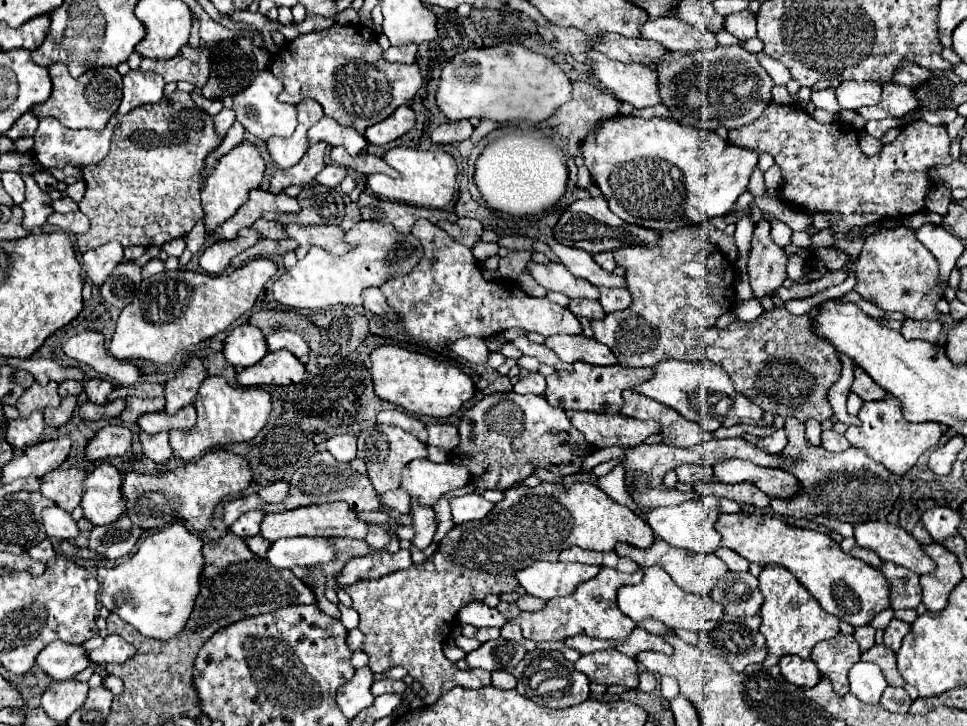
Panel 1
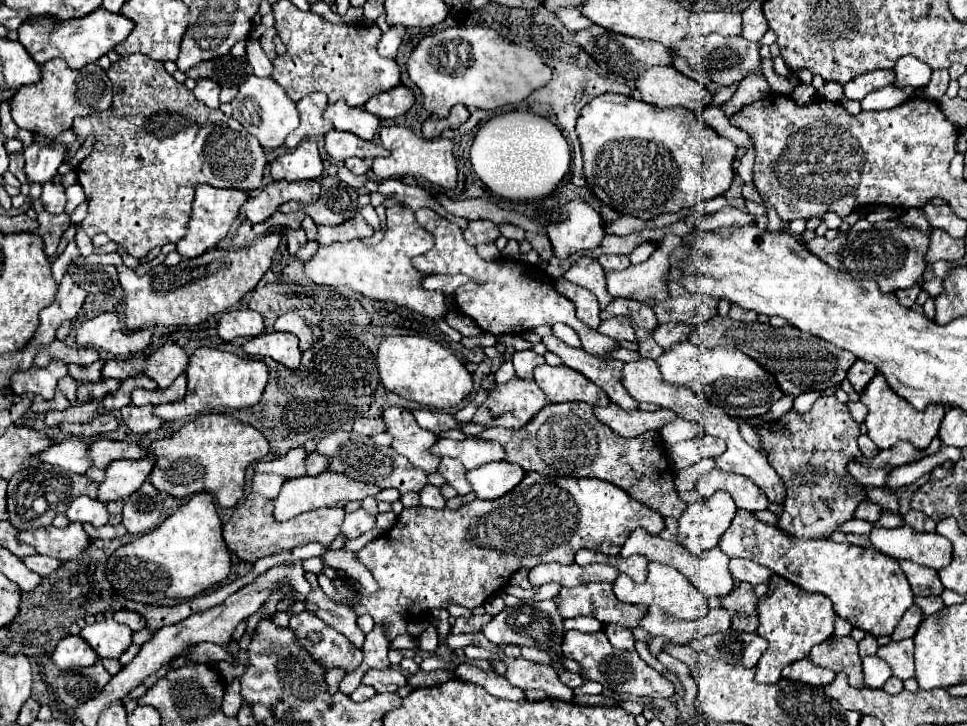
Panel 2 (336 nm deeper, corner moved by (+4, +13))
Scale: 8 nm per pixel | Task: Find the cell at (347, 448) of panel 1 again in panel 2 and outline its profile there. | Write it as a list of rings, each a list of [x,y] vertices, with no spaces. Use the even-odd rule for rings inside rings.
[[[355,419],[353,431],[373,437],[373,435],[385,431],[385,423],[383,423],[383,419]]]

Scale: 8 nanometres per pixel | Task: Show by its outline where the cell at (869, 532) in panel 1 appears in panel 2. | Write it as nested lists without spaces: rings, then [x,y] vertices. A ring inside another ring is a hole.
[[[907,525],[897,529],[873,527],[869,539],[877,551],[893,559],[909,559],[931,569],[941,569],[951,561],[951,543],[937,533],[917,533]]]

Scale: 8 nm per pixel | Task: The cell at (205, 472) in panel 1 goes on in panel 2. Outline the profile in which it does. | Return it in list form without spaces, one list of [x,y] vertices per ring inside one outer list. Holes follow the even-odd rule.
[[[201,415],[185,423],[173,437],[157,441],[151,449],[155,467],[151,471],[151,485],[171,497],[185,497],[193,493],[211,493],[219,507],[235,507],[243,497],[245,469],[269,453],[269,443],[251,425],[241,425],[233,415]]]

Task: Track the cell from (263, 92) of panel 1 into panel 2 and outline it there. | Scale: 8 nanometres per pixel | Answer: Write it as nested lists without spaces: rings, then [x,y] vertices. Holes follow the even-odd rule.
[[[251,75],[245,79],[245,83],[239,87],[237,97],[231,101],[233,107],[233,117],[251,133],[259,139],[261,147],[281,147],[285,137],[299,127],[299,111],[295,103],[289,99],[285,89],[277,85],[271,77],[257,77]]]

